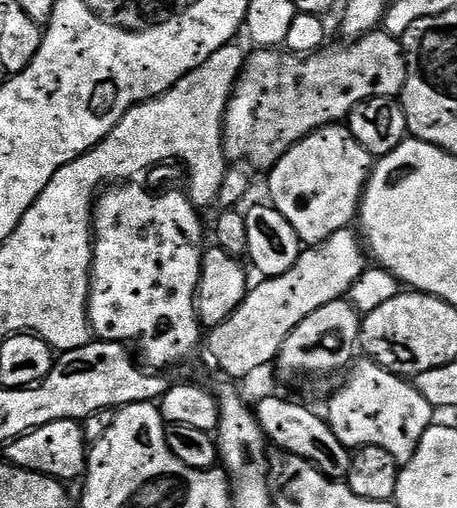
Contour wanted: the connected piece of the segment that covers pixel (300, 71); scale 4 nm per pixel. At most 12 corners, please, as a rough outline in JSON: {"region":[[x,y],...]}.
{"region":[[401,38],[247,54],[229,162],[270,171],[358,102],[399,98]]}

